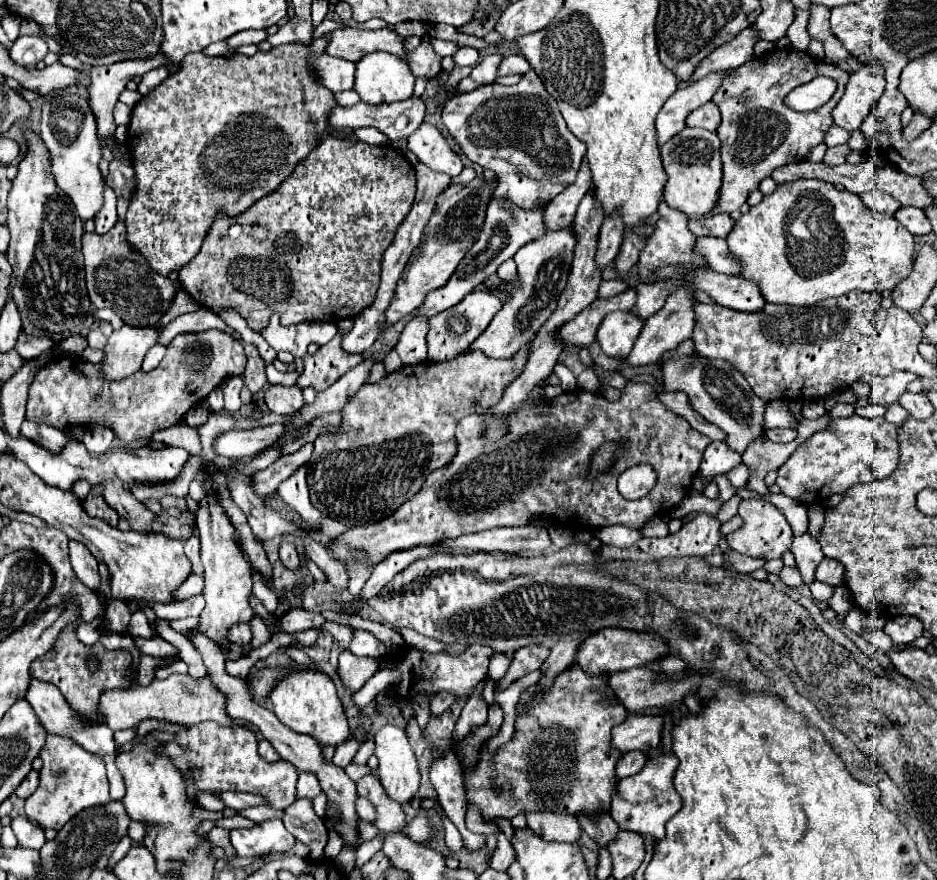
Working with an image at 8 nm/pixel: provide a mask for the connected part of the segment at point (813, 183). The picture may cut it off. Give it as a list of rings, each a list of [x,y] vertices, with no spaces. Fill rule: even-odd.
[[[798,179],[798,181],[792,181],[792,183],[780,183],[778,189],[772,195],[766,195],[760,205],[750,207],[750,211],[744,213],[736,221],[736,225],[730,231],[730,235],[726,237],[726,241],[728,241],[730,253],[734,255],[734,259],[740,261],[740,273],[736,277],[754,281],[758,285],[762,297],[766,299],[766,303],[776,303],[776,305],[816,305],[818,301],[824,301],[828,297],[840,297],[840,295],[850,293],[850,291],[868,291],[868,293],[890,291],[898,281],[908,277],[908,273],[912,271],[912,255],[914,255],[914,237],[904,225],[900,225],[894,219],[894,215],[876,213],[876,211],[868,209],[856,193],[850,193],[846,189],[838,191],[832,183],[826,183],[826,181],[820,181],[820,179]]]

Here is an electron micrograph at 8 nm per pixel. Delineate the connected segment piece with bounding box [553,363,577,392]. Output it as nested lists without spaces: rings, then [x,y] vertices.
[[[557,363],[553,373],[560,379],[560,386],[565,392],[573,391],[577,387],[577,380],[574,374],[561,363]]]

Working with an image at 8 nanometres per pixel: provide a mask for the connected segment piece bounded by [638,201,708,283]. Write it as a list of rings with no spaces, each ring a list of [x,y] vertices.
[[[660,201],[658,205],[658,211],[660,215],[656,227],[654,227],[654,233],[646,239],[646,245],[644,249],[640,251],[640,263],[638,263],[638,271],[640,271],[640,281],[658,281],[658,277],[654,277],[654,269],[656,267],[664,267],[664,265],[670,265],[670,263],[682,263],[686,267],[694,265],[694,267],[708,267],[694,251],[692,251],[692,243],[694,243],[694,237],[688,229],[688,217],[684,217],[684,213],[680,213],[678,209],[672,209],[668,207],[664,201]]]

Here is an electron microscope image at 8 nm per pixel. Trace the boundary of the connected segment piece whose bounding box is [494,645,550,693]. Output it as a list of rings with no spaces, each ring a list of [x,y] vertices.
[[[528,645],[528,647],[518,649],[518,651],[514,653],[514,657],[512,657],[512,663],[510,663],[506,675],[504,675],[500,681],[496,681],[494,691],[500,693],[500,691],[504,691],[506,687],[510,687],[514,681],[518,681],[520,677],[524,677],[526,673],[538,671],[540,665],[546,661],[548,653],[550,653],[550,649],[546,649],[546,647],[542,647],[542,645]]]

